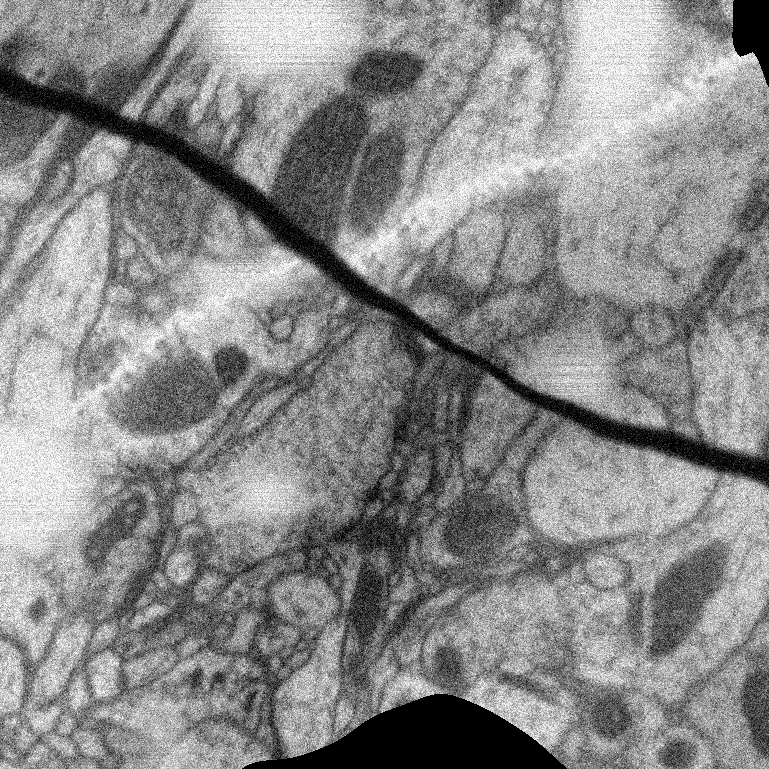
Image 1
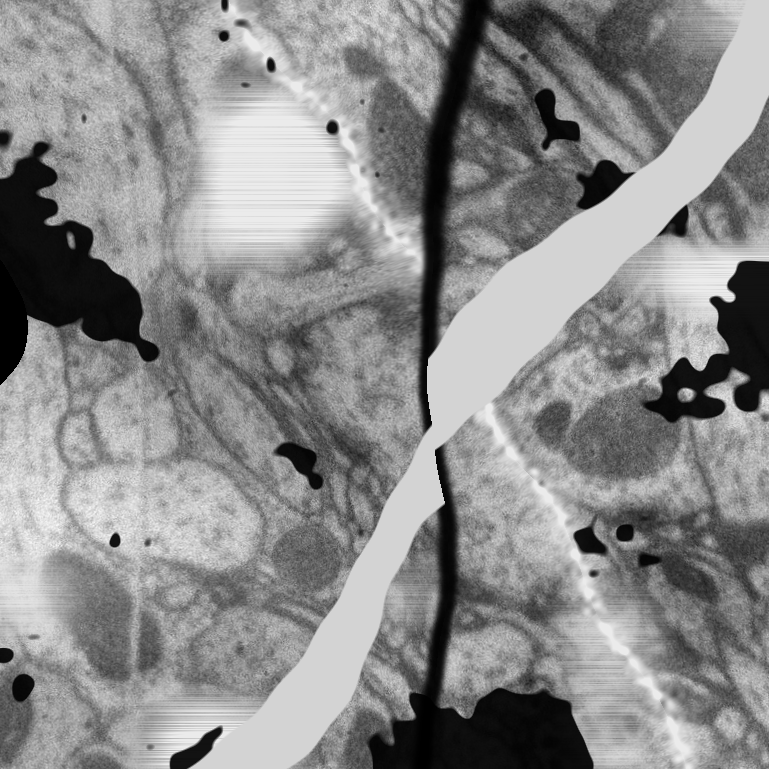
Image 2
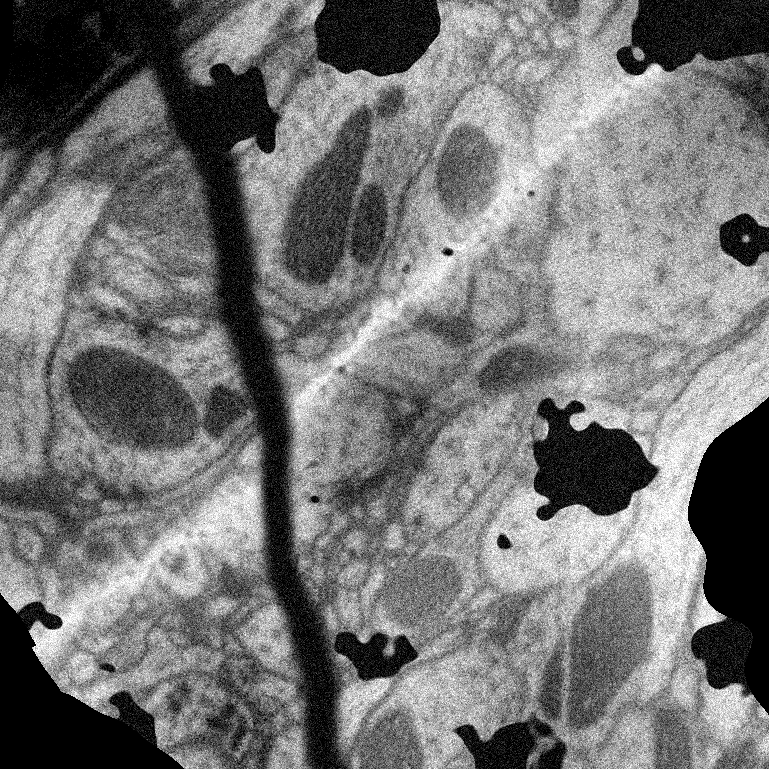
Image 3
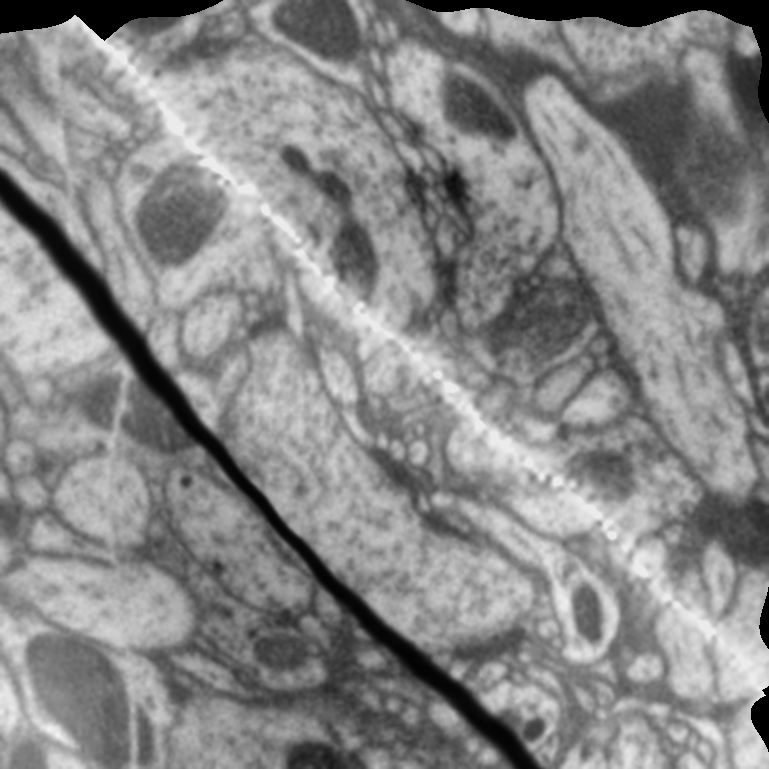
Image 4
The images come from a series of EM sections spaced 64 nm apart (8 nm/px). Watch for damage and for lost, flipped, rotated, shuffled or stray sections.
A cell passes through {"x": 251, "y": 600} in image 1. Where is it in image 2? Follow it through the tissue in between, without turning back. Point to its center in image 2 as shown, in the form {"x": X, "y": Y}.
{"x": 548, "y": 643}

